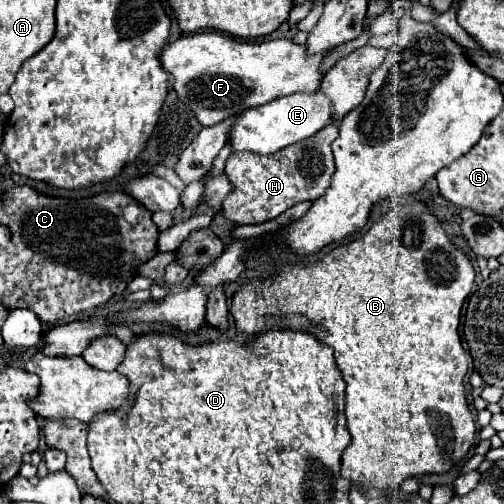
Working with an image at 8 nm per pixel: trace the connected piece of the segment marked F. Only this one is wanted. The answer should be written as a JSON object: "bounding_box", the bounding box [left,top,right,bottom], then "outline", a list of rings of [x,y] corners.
{"bounding_box":[160,31,326,125],"outline":[[[204,31],[196,35],[184,35],[172,43],[166,43],[160,53],[162,67],[172,75],[172,89],[178,93],[178,99],[190,107],[196,115],[196,119],[206,125],[216,125],[218,121],[226,119],[228,115],[242,113],[250,107],[264,105],[272,99],[292,95],[292,93],[312,93],[320,87],[320,63],[326,57],[326,53],[320,55],[308,55],[304,45],[296,45],[290,39],[274,39],[274,41],[262,41],[262,43],[244,43],[236,41],[232,37],[226,37],[220,31]]]}

